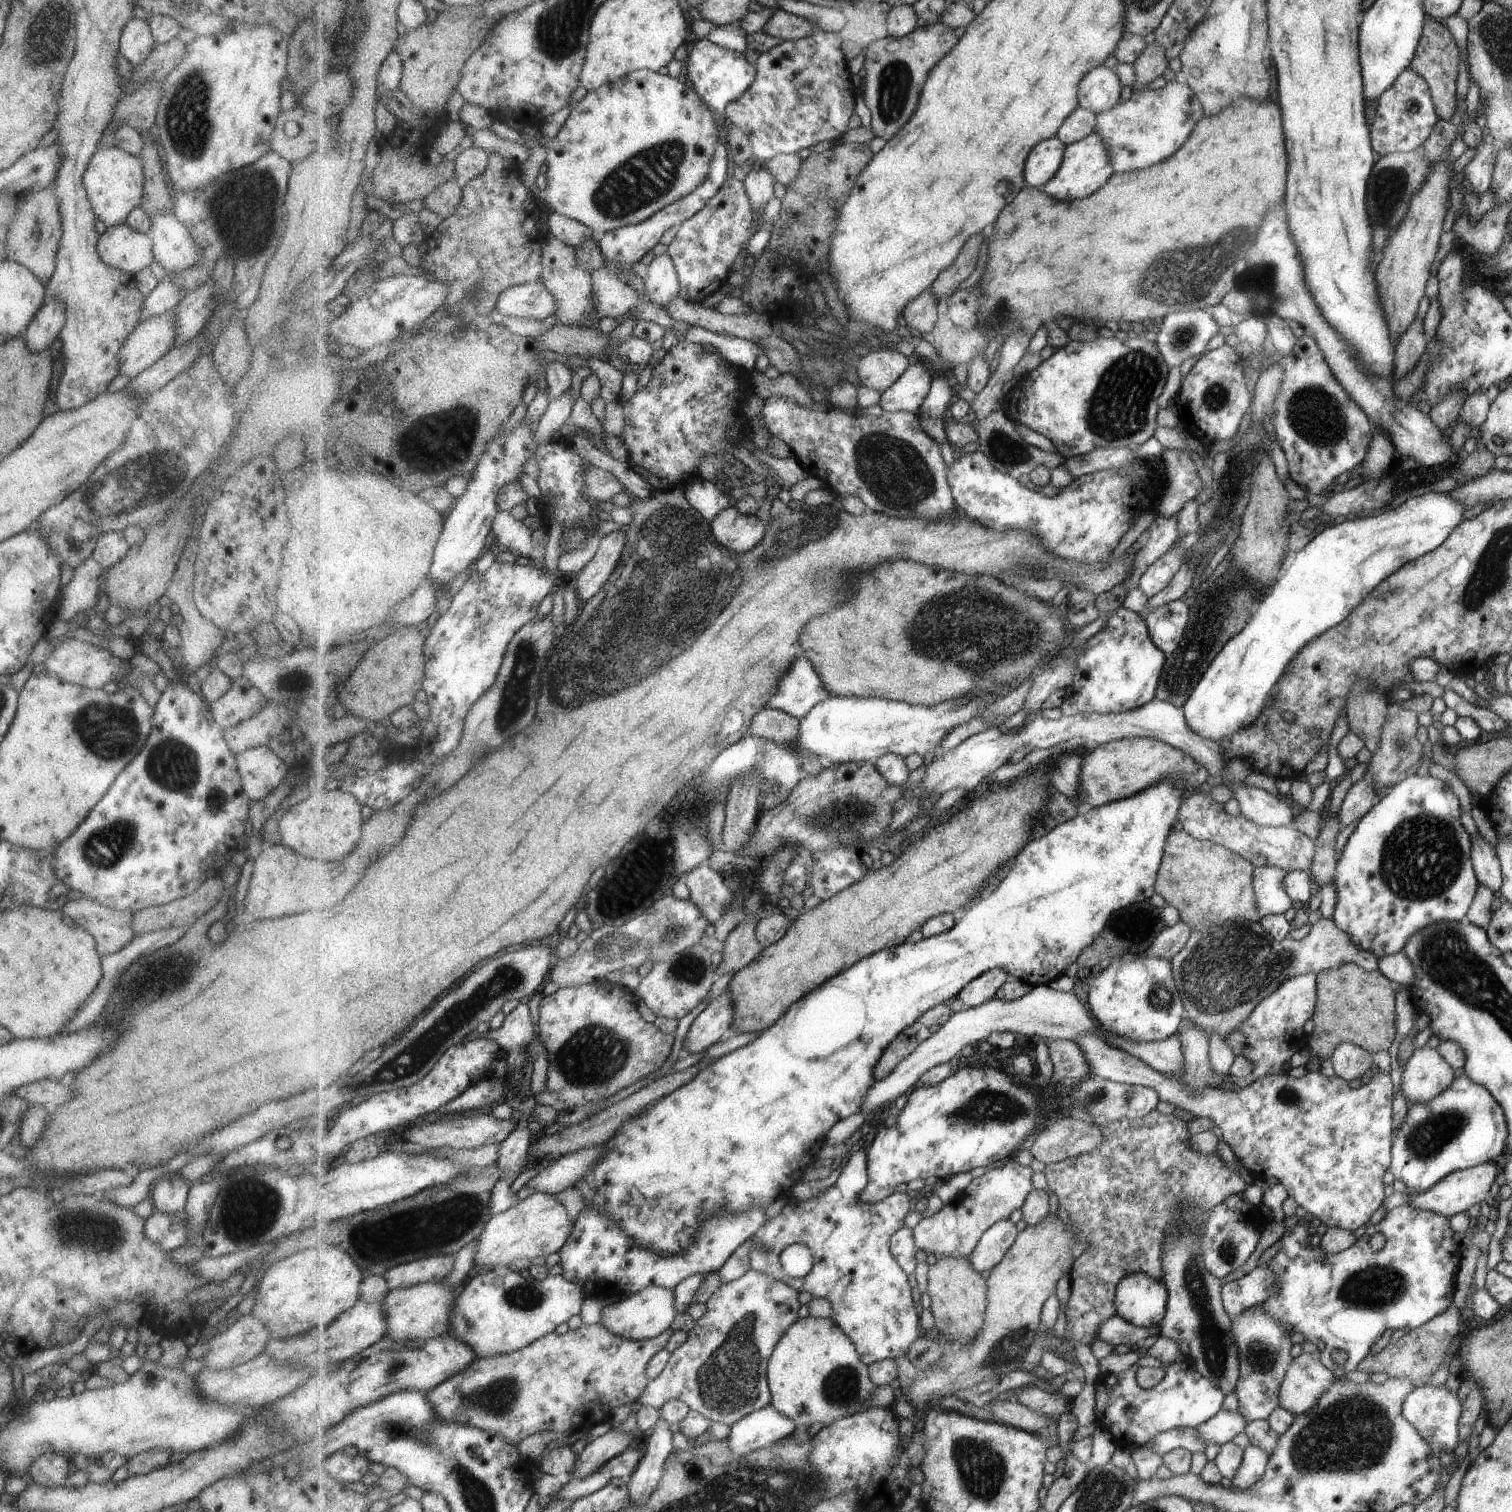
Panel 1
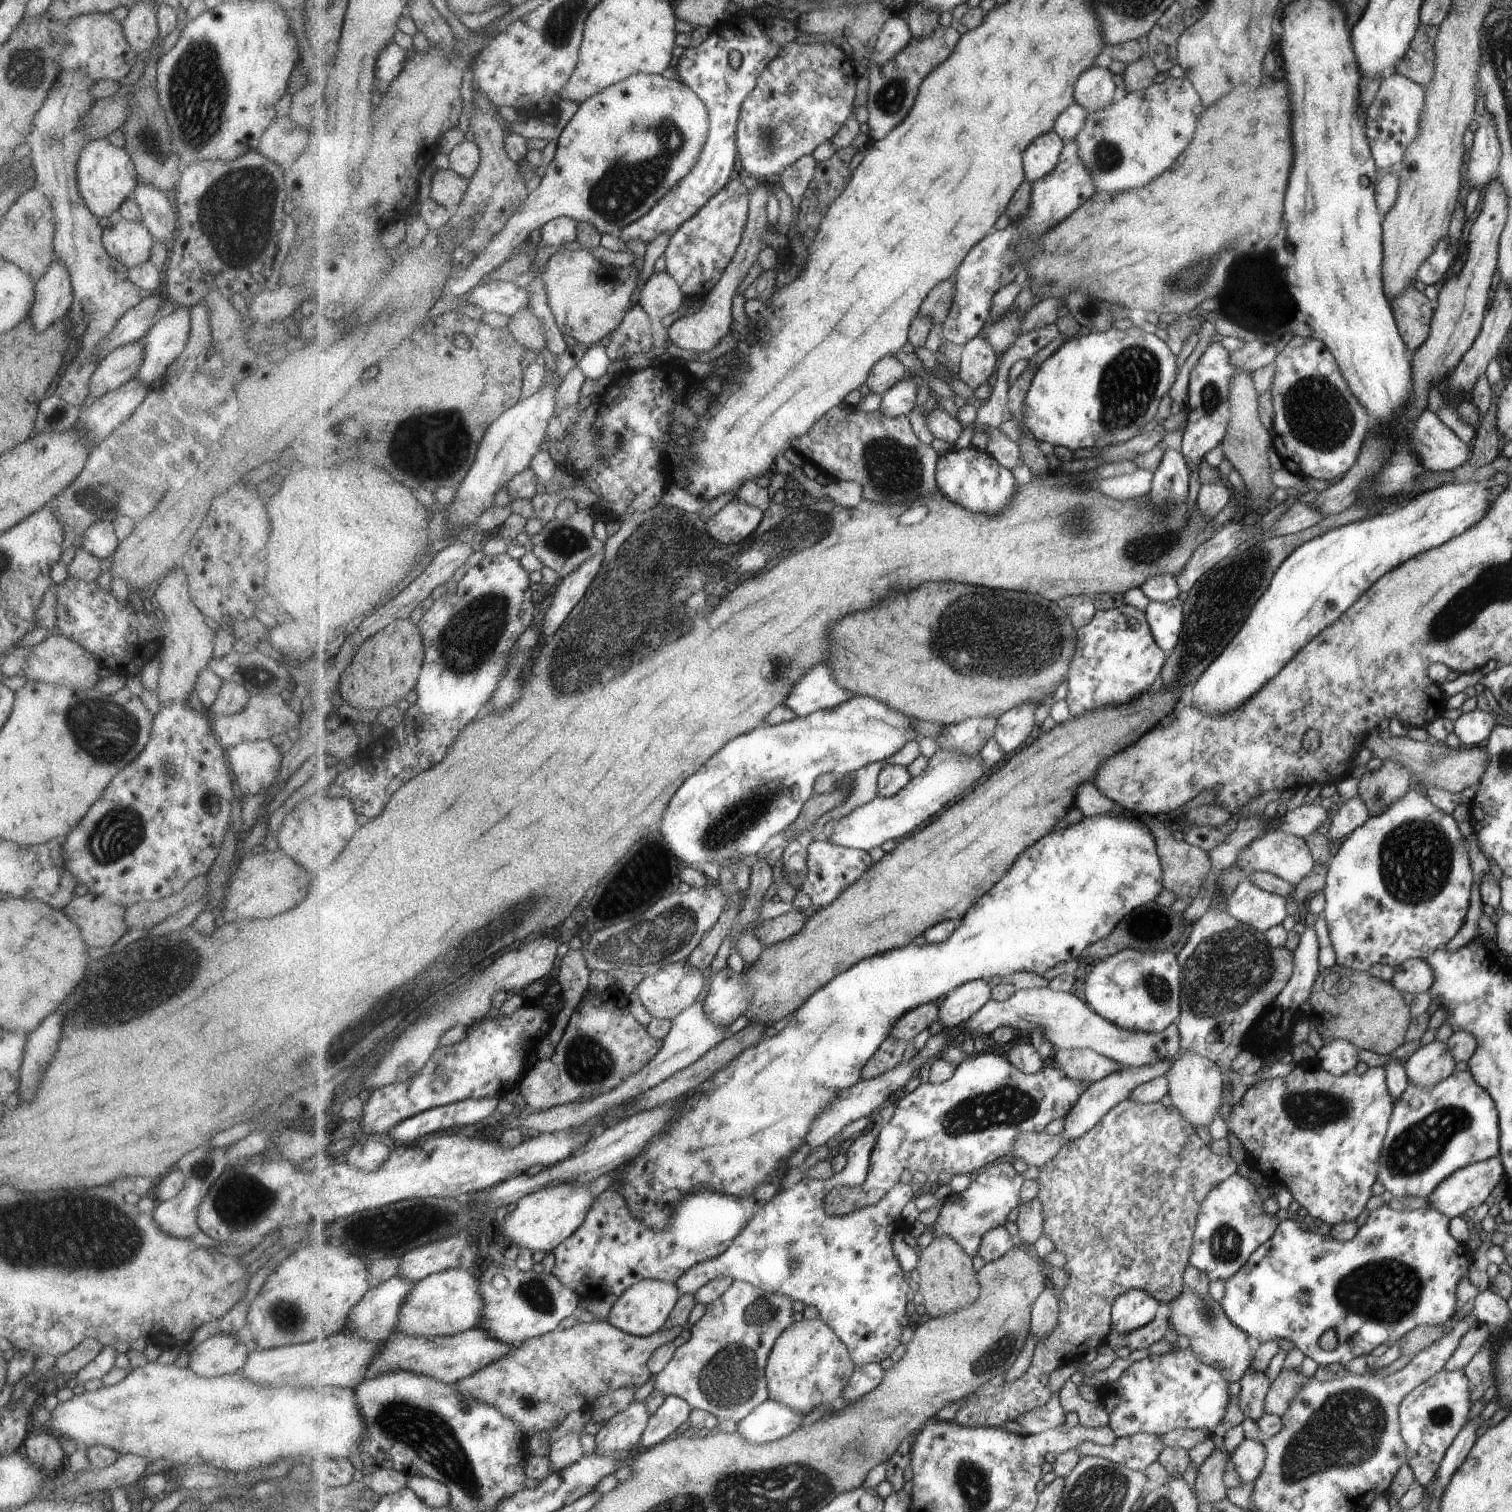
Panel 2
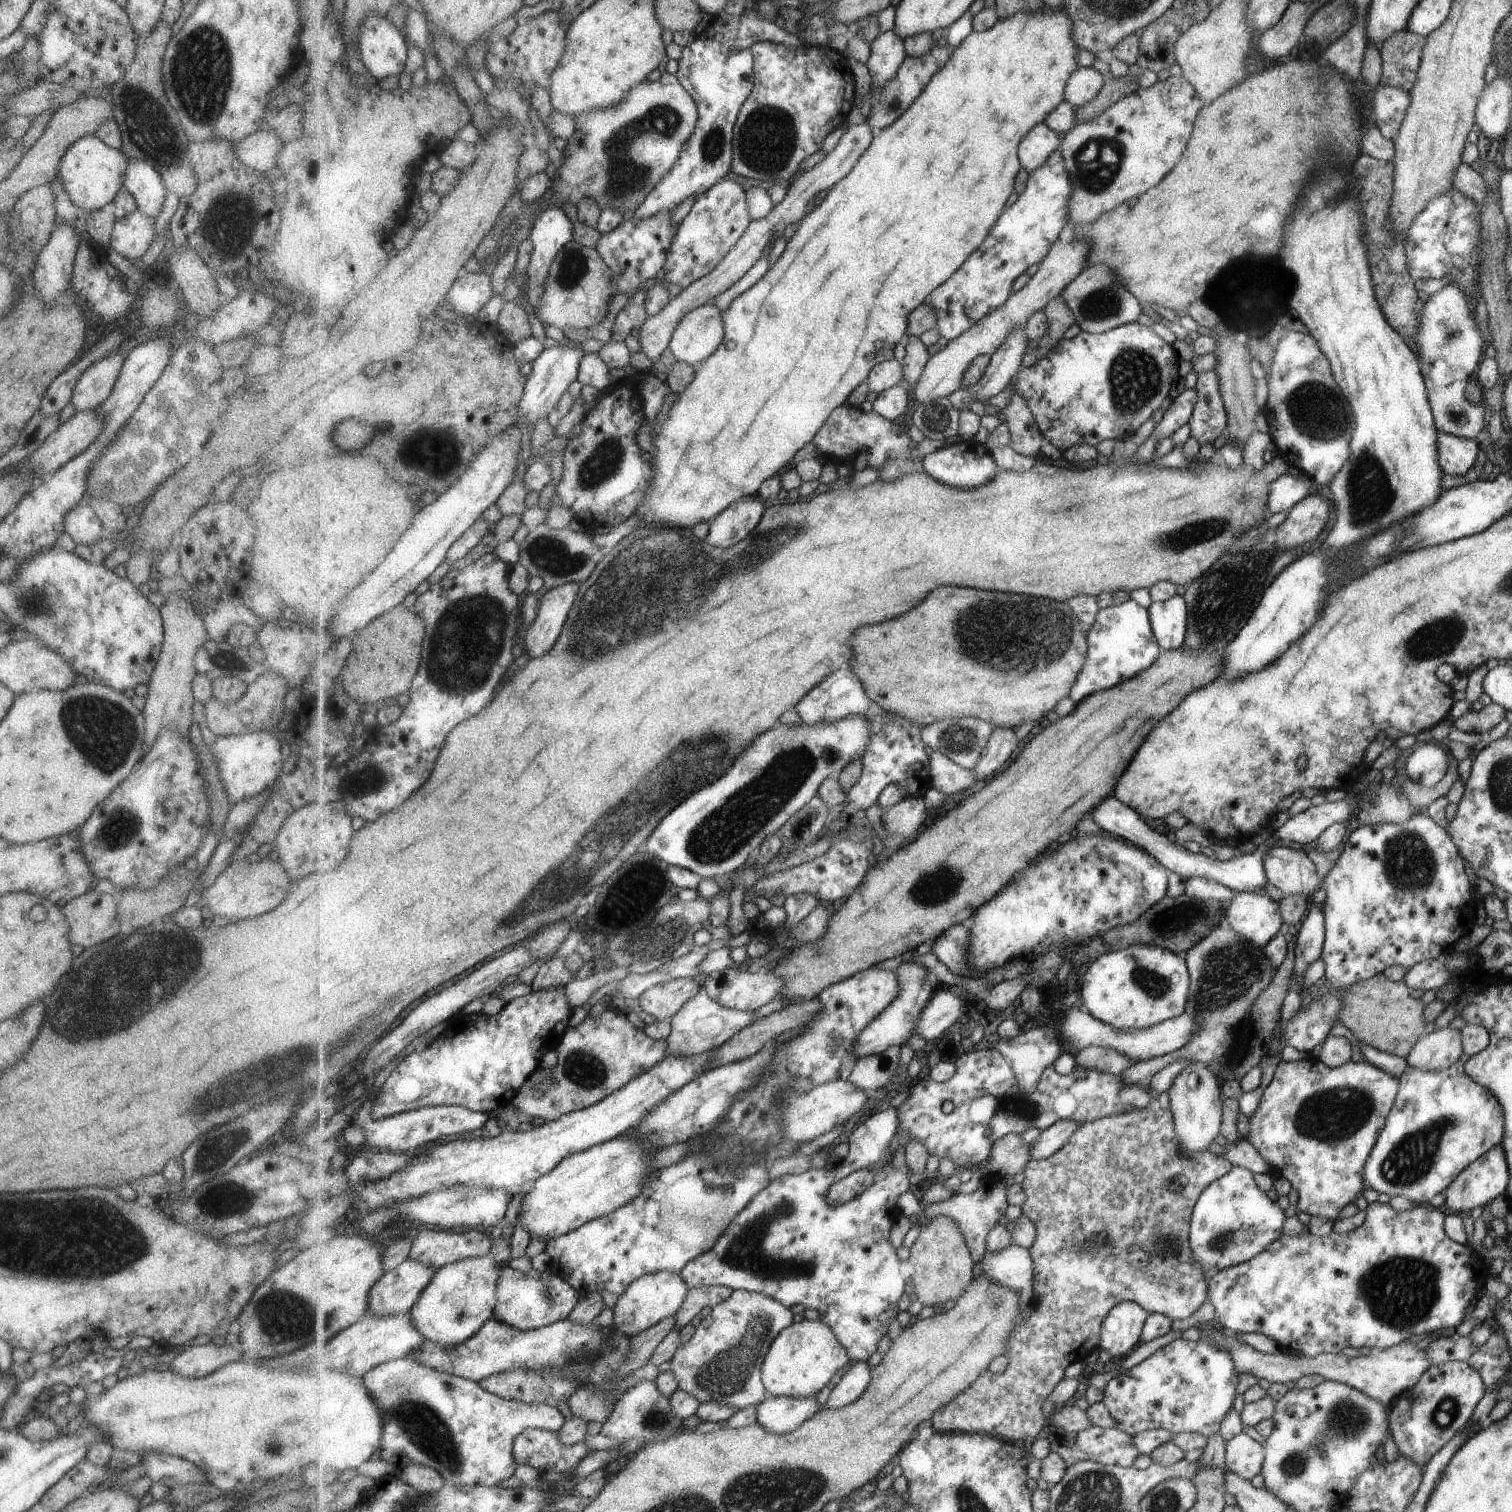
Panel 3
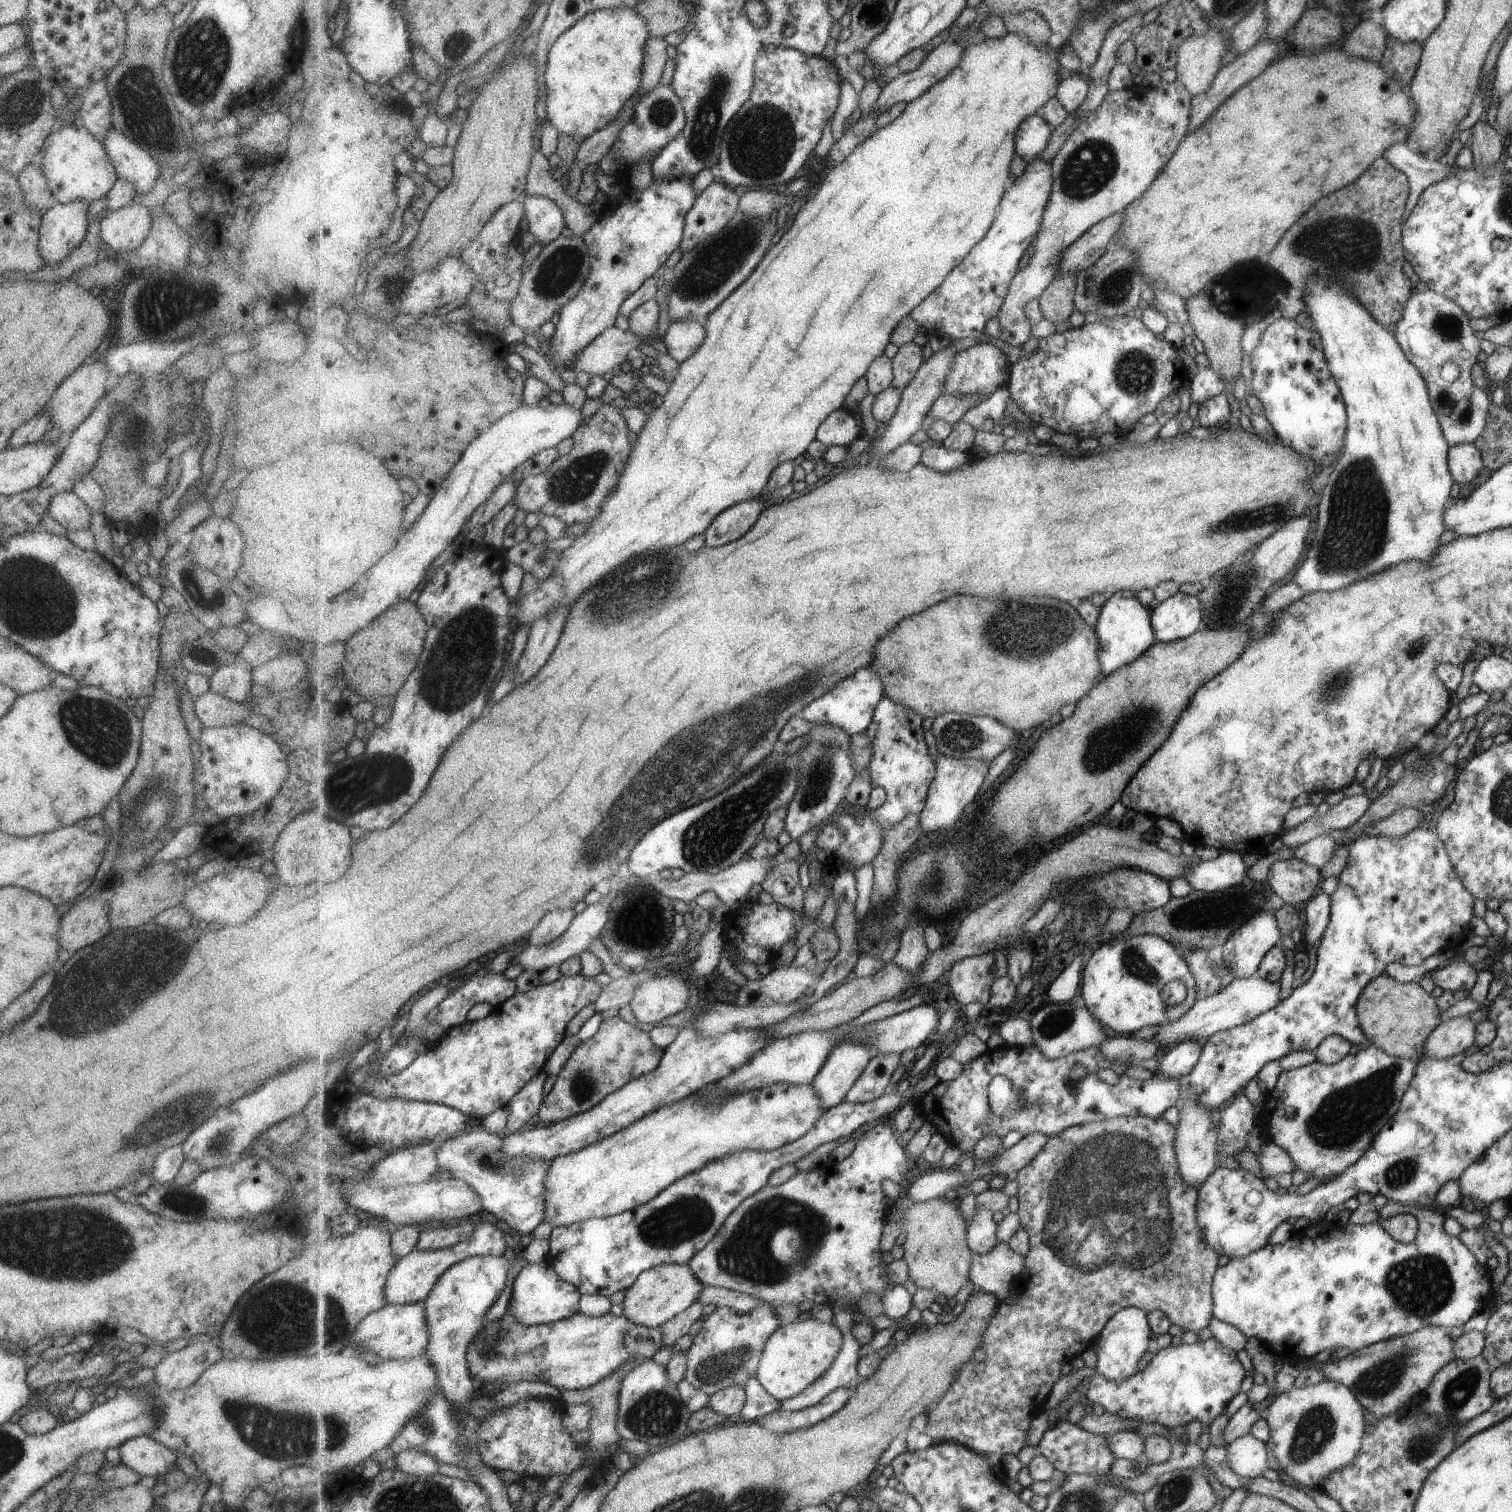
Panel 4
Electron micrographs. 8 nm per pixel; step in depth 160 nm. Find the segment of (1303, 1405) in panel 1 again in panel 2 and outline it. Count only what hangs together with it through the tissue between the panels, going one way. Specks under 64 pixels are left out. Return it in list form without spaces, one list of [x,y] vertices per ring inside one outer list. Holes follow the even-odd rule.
[[[1300,1366],[1288,1370],[1281,1369],[1277,1378],[1271,1382],[1270,1390],[1267,1392],[1265,1400],[1263,1400],[1263,1412],[1265,1412],[1265,1414],[1273,1414],[1280,1418],[1281,1414],[1287,1410],[1287,1406],[1289,1406],[1289,1402],[1291,1402],[1291,1398],[1293,1398],[1293,1394],[1297,1394],[1299,1386],[1303,1386],[1307,1380],[1313,1379],[1311,1377],[1307,1378],[1307,1376],[1303,1376],[1299,1371]]]

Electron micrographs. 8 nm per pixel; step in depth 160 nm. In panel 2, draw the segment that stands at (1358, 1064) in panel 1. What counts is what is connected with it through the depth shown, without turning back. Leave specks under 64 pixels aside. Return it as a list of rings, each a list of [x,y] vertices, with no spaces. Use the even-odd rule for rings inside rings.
[[[1336,1039],[1324,1044],[1316,1053],[1318,1067],[1333,1076],[1342,1076],[1358,1063],[1358,1049],[1350,1041]]]

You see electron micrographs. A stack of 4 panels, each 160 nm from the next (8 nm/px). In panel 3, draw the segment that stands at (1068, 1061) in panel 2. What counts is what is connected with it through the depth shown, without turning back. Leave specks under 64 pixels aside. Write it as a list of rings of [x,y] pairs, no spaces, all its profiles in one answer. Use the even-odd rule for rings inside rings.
[[[1092,1045],[1074,1052],[1076,1064],[1086,1070],[1099,1070],[1110,1074],[1120,1074],[1133,1064],[1125,1054],[1109,1046]]]

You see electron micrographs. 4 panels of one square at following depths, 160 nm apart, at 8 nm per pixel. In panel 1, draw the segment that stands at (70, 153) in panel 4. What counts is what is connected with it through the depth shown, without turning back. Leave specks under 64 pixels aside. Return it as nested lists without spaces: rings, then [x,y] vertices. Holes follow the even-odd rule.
[[[117,147],[99,148],[89,158],[83,174],[83,185],[92,212],[105,224],[105,227],[124,224],[125,216],[139,205],[143,196],[141,160]]]

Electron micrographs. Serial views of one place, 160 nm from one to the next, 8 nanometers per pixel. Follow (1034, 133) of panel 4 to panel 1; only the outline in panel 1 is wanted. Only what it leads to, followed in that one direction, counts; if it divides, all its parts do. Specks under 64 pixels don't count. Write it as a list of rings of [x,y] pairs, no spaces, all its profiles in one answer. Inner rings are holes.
[[[1058,136],[1043,140],[1026,161],[1026,185],[1043,188],[1062,168],[1066,145]]]

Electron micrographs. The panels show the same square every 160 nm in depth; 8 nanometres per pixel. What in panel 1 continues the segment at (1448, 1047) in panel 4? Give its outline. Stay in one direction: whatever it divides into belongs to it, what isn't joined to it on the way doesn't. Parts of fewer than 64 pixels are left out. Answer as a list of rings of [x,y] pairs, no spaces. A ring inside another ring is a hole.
[[[1433,1048],[1414,1050],[1402,1069],[1400,1090],[1407,1098],[1408,1106],[1413,1102],[1431,1100],[1454,1080],[1454,1070]]]

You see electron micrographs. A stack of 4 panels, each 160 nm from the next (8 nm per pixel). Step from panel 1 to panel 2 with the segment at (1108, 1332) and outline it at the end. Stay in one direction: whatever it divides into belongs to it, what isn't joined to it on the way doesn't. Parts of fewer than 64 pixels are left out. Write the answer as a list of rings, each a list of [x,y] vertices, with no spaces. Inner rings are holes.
[[[1162,1306],[1156,1316],[1142,1328],[1122,1335],[1119,1332],[1112,1331],[1107,1342],[1113,1346],[1113,1349],[1119,1348],[1121,1345],[1127,1347],[1129,1351],[1149,1348],[1151,1344],[1164,1337],[1169,1329],[1167,1308]]]

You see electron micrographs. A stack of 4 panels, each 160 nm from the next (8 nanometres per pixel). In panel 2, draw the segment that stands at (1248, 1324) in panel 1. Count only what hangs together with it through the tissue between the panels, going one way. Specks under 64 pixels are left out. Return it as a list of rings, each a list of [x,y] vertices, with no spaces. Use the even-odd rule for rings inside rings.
[[[1247,1368],[1239,1383],[1239,1409],[1243,1417],[1257,1421],[1265,1412],[1263,1412],[1263,1400],[1270,1390],[1270,1383],[1264,1372],[1253,1372]]]

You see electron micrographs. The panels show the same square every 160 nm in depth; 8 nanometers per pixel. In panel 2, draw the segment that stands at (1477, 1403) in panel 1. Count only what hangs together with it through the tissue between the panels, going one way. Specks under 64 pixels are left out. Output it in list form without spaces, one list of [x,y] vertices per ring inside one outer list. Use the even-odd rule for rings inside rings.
[[[1485,1343],[1465,1365],[1463,1370],[1469,1380],[1471,1404],[1479,1400],[1487,1388],[1494,1384],[1493,1362],[1495,1362],[1494,1347],[1489,1347]]]

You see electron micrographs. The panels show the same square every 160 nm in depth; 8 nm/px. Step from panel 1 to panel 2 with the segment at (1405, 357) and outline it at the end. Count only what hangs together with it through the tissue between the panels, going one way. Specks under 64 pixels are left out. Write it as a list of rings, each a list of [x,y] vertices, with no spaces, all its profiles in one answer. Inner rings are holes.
[[[1408,287],[1399,297],[1389,299],[1389,304],[1406,350],[1415,352],[1422,347],[1427,332],[1430,332],[1429,318],[1434,314],[1433,304],[1412,287]]]

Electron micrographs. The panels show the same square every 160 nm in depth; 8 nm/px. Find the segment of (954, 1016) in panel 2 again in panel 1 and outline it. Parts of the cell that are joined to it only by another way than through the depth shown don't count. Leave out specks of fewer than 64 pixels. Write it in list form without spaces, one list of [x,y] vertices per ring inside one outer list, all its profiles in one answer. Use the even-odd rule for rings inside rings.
[[[995,968],[973,980],[956,999],[967,1009],[975,1008],[994,999],[999,988],[1013,977],[1009,972]]]

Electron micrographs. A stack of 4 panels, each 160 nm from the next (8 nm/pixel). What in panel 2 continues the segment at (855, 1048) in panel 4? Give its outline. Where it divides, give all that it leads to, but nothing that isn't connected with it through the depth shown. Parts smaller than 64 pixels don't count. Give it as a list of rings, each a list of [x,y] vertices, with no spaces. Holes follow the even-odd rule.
[[[921,1004],[915,1010],[911,1010],[909,1014],[905,1014],[901,1020],[897,1020],[889,1036],[897,1038],[897,1040],[907,1040],[909,1042],[917,1034],[927,1030],[938,1017],[939,1004]]]

